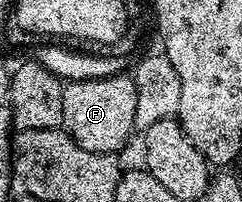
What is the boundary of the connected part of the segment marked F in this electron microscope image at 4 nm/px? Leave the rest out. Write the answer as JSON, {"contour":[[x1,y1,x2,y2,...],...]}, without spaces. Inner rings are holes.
{"contour":[[120,72,110,74,108,78,90,78,80,82,68,81,63,87,63,99,61,100,61,112,63,113,62,125,73,141,81,144,89,152,101,152,102,154,120,153,119,149,131,138,131,133,136,133,135,117,137,116,137,88,134,77]]}

